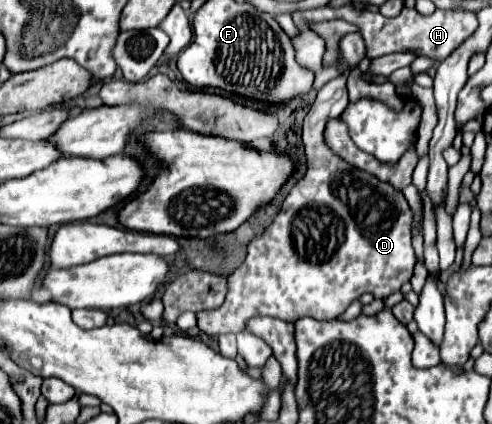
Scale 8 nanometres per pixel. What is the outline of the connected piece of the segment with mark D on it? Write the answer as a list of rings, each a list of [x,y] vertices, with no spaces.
[[[341,75],[319,89],[317,99],[303,121],[303,145],[309,169],[291,189],[271,225],[251,239],[245,261],[229,275],[229,293],[225,303],[219,309],[197,313],[197,327],[201,333],[241,333],[247,327],[247,321],[253,317],[275,317],[291,323],[299,321],[299,317],[335,319],[363,293],[371,293],[375,299],[385,299],[399,291],[403,283],[411,281],[417,261],[411,247],[413,213],[403,193],[387,183],[381,183],[377,177],[341,161],[323,141],[323,129],[327,121],[331,117],[339,117],[349,103],[345,79],[347,77]]]

